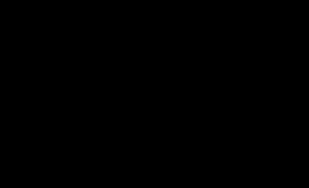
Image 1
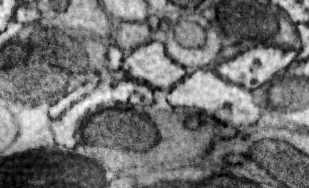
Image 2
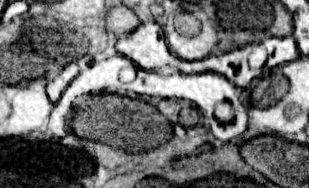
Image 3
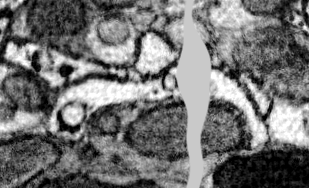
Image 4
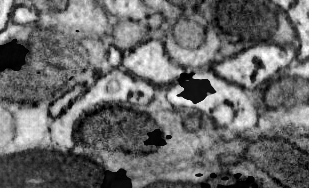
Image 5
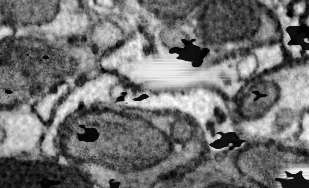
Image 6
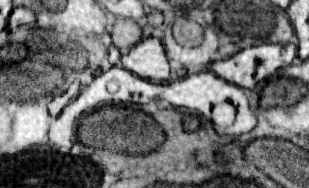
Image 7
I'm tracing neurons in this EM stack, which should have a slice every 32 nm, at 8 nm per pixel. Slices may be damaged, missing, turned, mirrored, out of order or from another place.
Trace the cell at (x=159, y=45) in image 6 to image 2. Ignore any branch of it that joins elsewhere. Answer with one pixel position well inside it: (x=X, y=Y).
(x=186, y=57)

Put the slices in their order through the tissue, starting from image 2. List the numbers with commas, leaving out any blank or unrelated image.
2, 5, 7, 4, 3, 6

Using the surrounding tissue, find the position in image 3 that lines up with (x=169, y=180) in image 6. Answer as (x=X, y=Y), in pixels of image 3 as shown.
(x=173, y=167)

